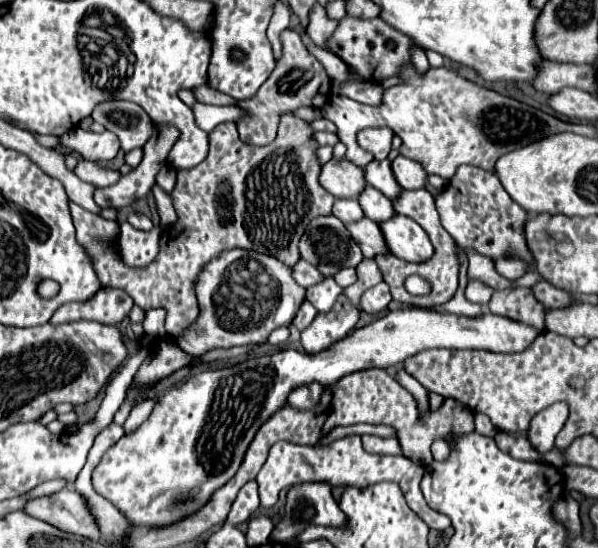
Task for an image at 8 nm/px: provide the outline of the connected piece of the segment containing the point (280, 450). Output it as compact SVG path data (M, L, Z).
M347 436L341 440L335 440L329 446L301 446L291 442L277 442L269 450L269 458L263 464L261 472L257 474L259 484L259 496L263 508L273 508L279 500L279 490L285 486L305 484L305 482L327 482L331 486L355 486L355 488L367 488L379 482L395 482L401 486L401 492L411 506L411 510L427 522L433 530L445 530L451 526L451 520L445 514L439 514L431 508L427 508L427 502L421 494L421 478L423 478L425 466L415 464L407 460L405 456L381 456L381 454L369 454L361 446L359 436Z

